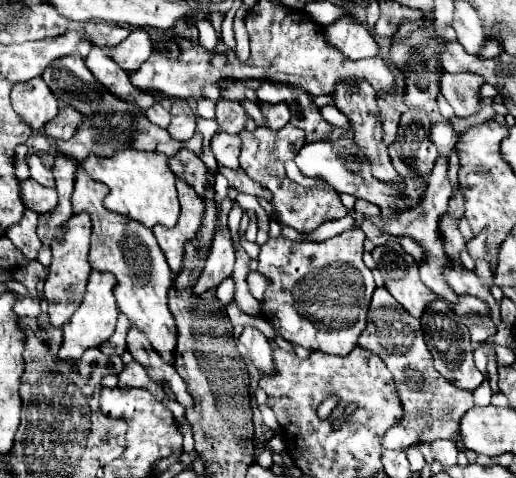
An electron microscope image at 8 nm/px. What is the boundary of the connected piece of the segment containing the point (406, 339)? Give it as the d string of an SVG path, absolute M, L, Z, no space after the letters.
M409 322L407 330L397 330L397 332L395 330L387 330L387 328L377 328L375 324L369 324L365 328L365 332L359 336L359 346L369 350L369 352L373 352L375 356L379 356L387 364L387 368L393 374L393 380L395 380L395 386L397 386L397 394L399 394L399 400L401 400L401 406L403 406L401 422L395 424L393 428L389 428L389 432L385 432L385 436L381 440L383 448L389 448L389 450L407 450L413 444L435 442L439 438L447 438L447 440L455 440L455 442L459 440L459 436L457 436L459 422L461 422L463 414L469 408L473 408L473 392L465 392L465 390L457 388L455 384L449 384L449 380L445 380L433 368L433 358L431 358L427 346L425 346L421 324L411 328L411 322Z

